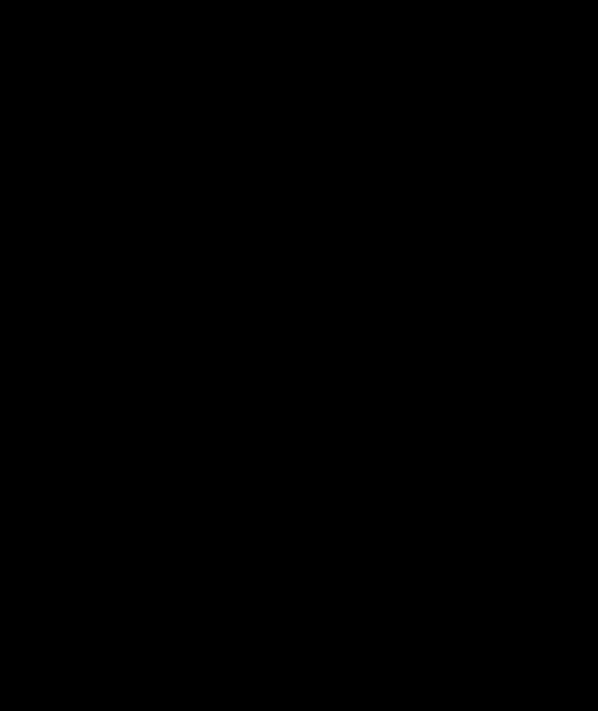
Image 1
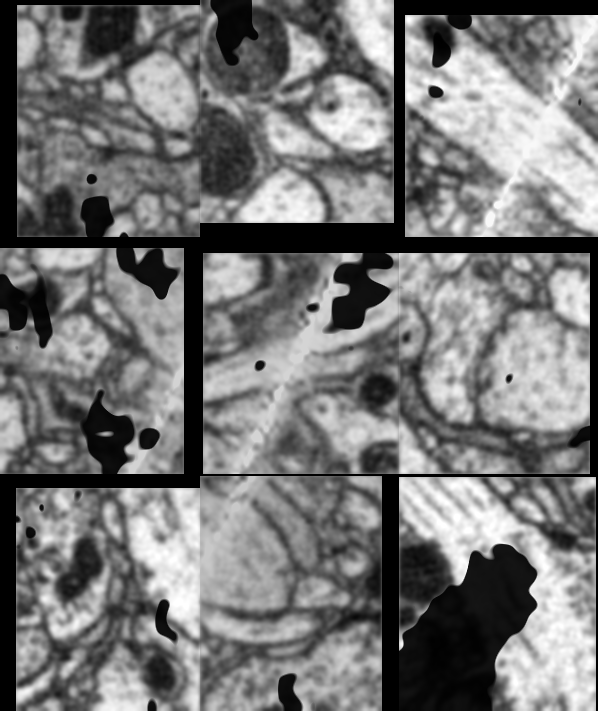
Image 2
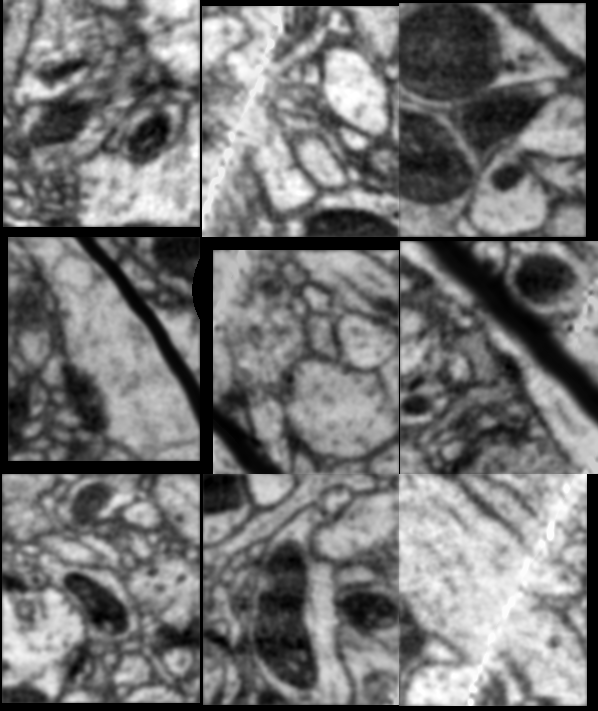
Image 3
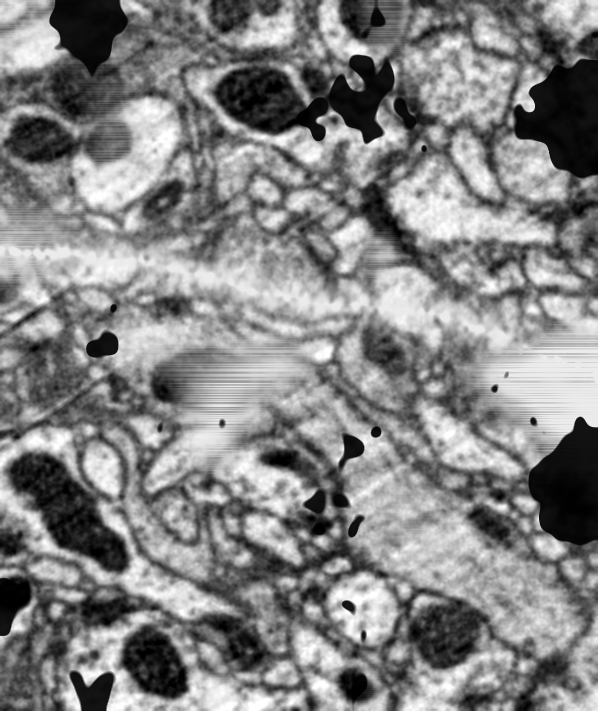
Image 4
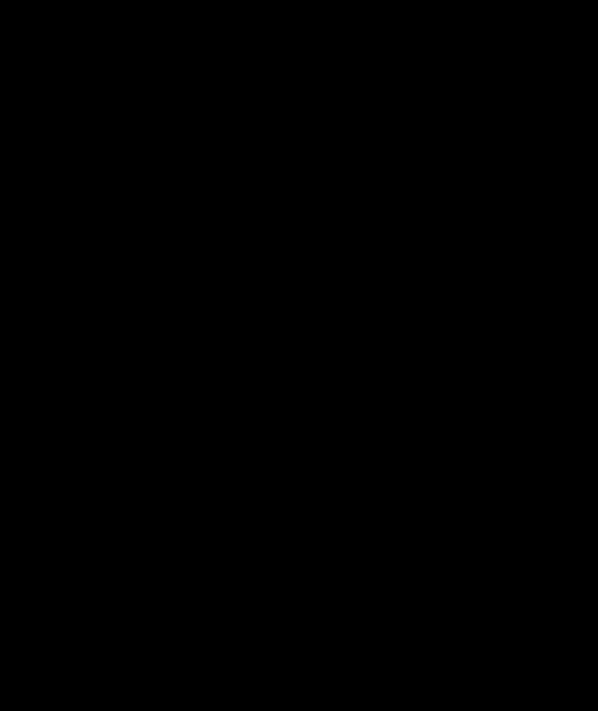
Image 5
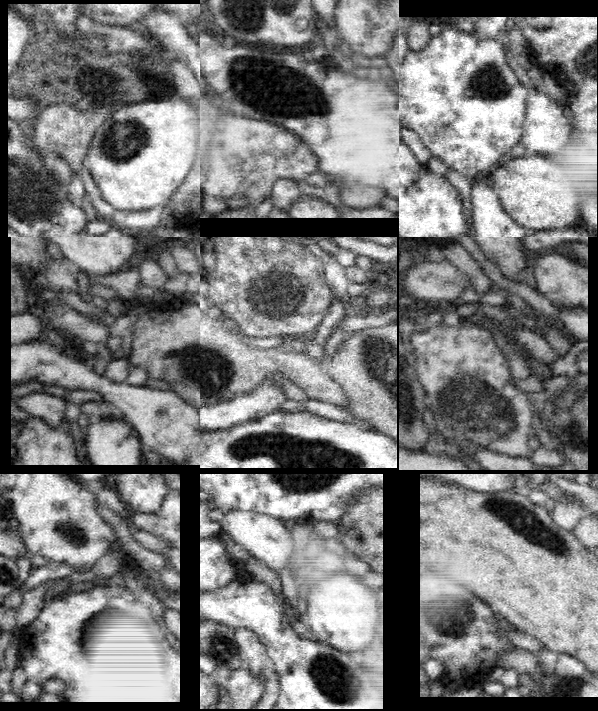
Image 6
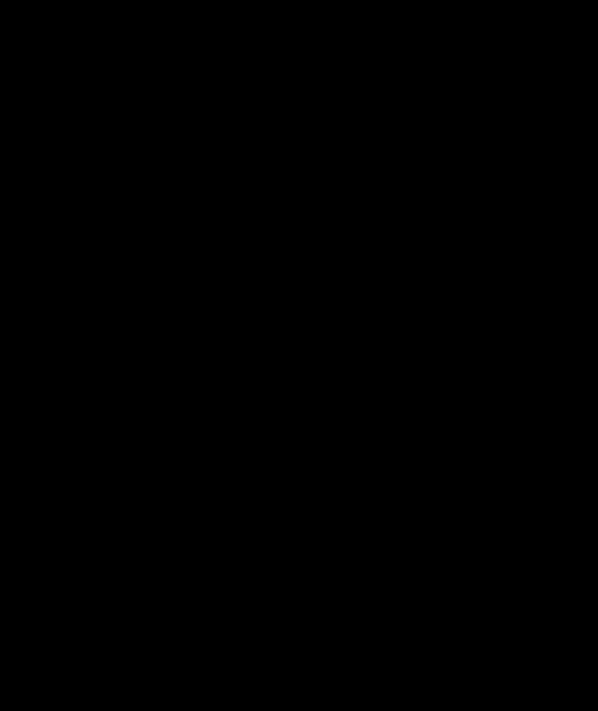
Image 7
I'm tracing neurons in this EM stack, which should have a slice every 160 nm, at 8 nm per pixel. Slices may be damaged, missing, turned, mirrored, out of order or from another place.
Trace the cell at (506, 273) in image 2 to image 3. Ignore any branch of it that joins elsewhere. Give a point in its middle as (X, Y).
(320, 330)

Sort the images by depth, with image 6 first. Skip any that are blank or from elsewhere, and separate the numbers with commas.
6, 4, 3, 2

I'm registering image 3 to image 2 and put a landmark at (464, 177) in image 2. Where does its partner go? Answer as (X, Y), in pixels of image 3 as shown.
(479, 388)

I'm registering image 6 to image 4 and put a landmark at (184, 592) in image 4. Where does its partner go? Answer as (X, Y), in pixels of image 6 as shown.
(156, 581)

